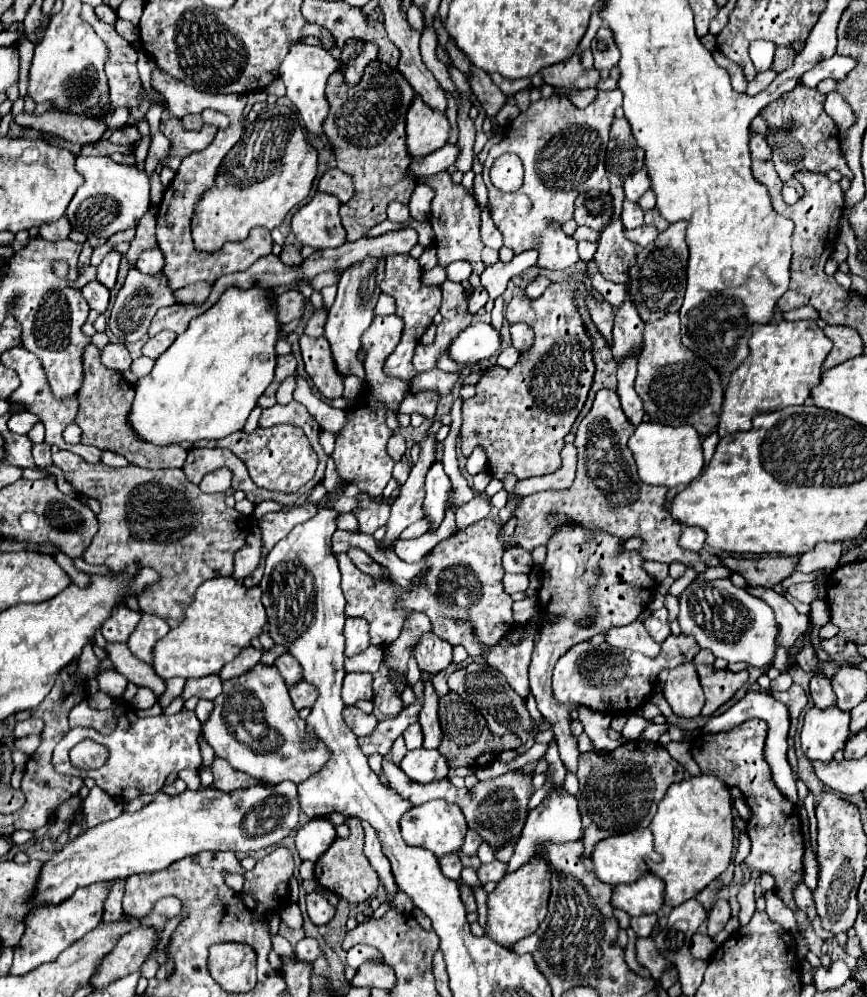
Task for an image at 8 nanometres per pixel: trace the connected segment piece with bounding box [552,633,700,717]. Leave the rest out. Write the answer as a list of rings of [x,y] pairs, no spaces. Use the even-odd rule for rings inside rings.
[[[684,633],[668,635],[668,639],[662,643],[660,655],[654,659],[634,651],[618,651],[604,643],[602,645],[592,645],[588,641],[578,643],[568,653],[564,653],[564,657],[558,659],[554,667],[552,673],[554,697],[560,703],[586,705],[592,711],[608,713],[614,717],[616,713],[626,715],[638,711],[650,699],[656,677],[662,669],[672,669],[674,665],[694,659],[694,653],[698,653],[698,649],[700,645],[694,641],[694,637],[688,637]]]

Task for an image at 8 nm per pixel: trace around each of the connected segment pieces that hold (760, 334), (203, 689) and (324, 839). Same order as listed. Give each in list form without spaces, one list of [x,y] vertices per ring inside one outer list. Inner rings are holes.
[[[780,321],[770,325],[754,325],[750,339],[750,355],[730,377],[724,393],[718,437],[734,431],[748,431],[752,417],[778,411],[790,405],[804,405],[812,387],[820,383],[822,363],[832,349],[832,341],[816,325],[816,321]]]
[[[218,675],[200,677],[198,681],[186,681],[182,691],[182,699],[198,697],[198,699],[216,699],[222,693],[222,681]]]
[[[316,817],[310,819],[302,829],[298,829],[296,849],[302,859],[318,861],[318,857],[330,847],[334,837],[336,837],[336,827],[328,819]]]

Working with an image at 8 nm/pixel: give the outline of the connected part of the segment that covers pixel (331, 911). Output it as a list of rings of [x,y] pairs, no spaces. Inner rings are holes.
[[[310,893],[306,897],[306,905],[314,925],[326,925],[336,915],[336,907],[332,907],[320,893]]]

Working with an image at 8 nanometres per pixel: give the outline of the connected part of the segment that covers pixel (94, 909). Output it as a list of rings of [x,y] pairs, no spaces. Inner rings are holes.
[[[112,881],[94,883],[90,887],[78,889],[72,897],[68,897],[60,905],[38,905],[26,917],[26,931],[20,943],[14,947],[14,963],[10,973],[24,975],[42,963],[54,961],[66,947],[70,947],[78,939],[82,939],[90,929],[94,929],[102,921],[104,903],[106,903],[106,897],[110,895],[110,889],[112,889]]]

